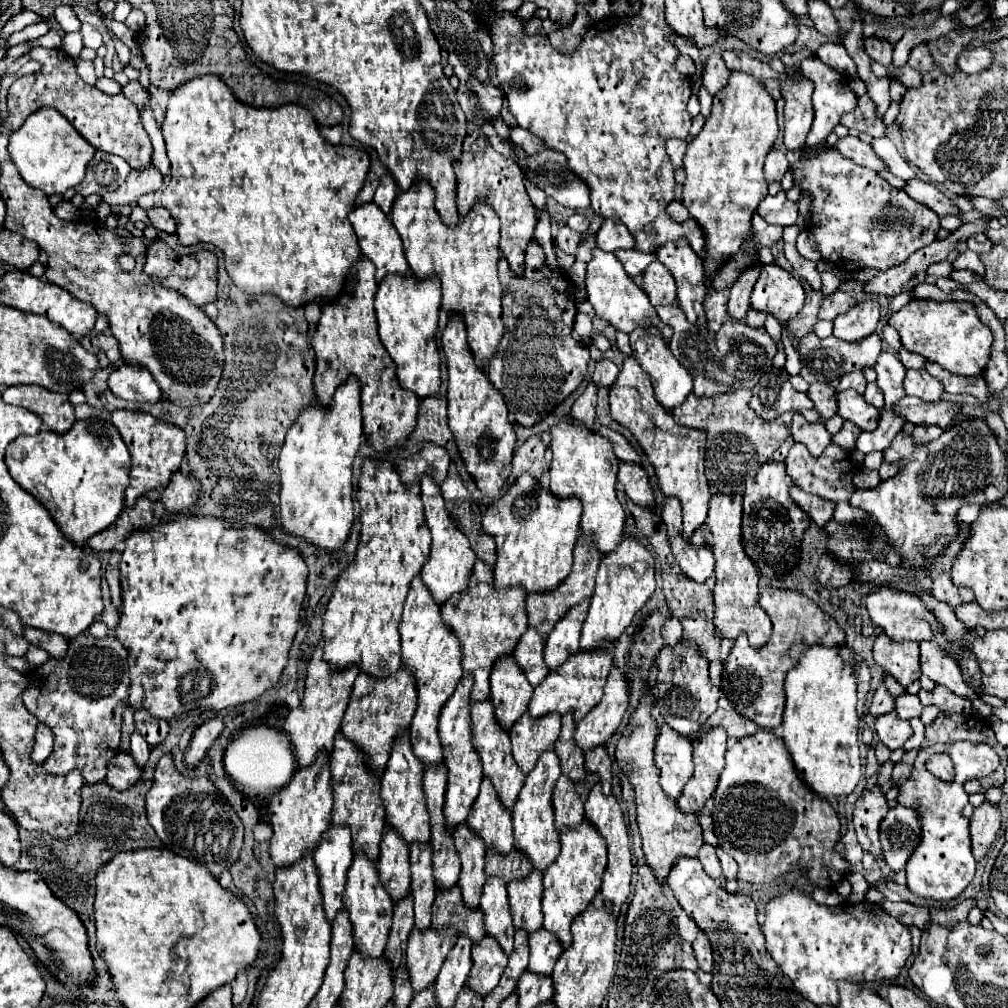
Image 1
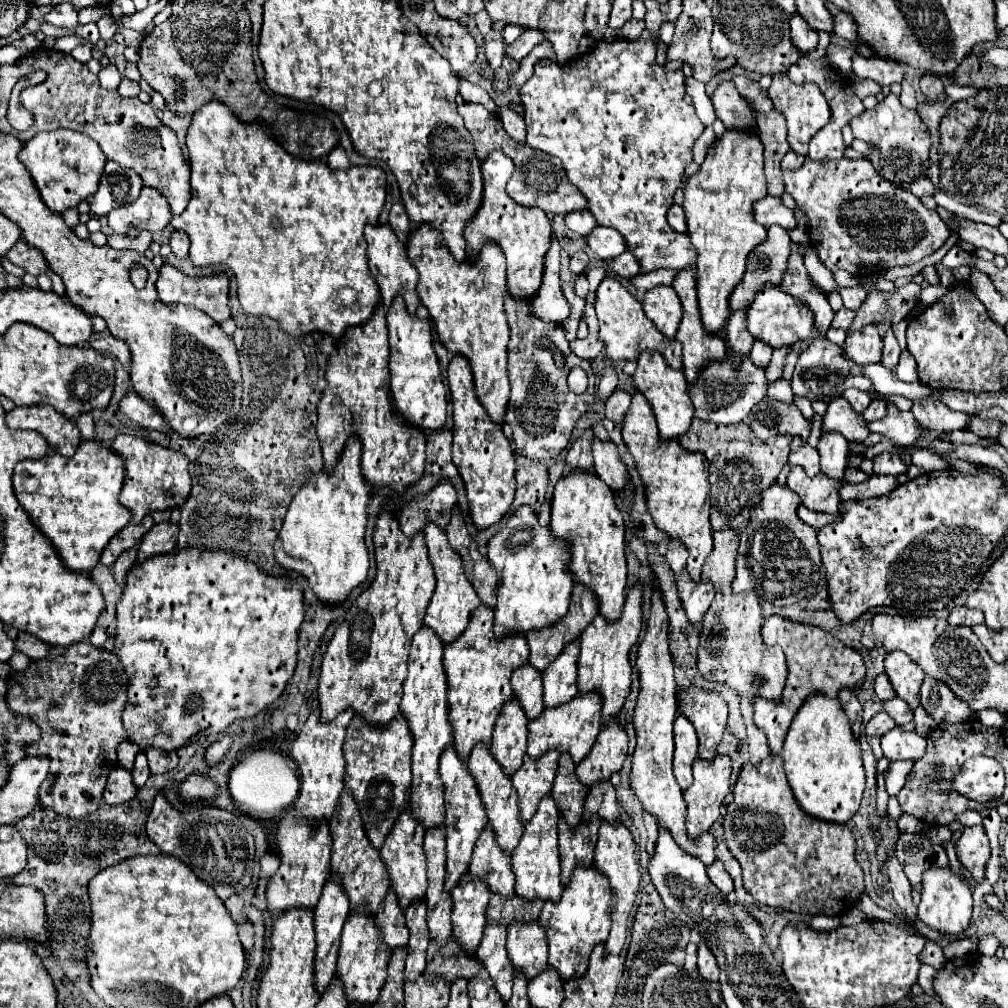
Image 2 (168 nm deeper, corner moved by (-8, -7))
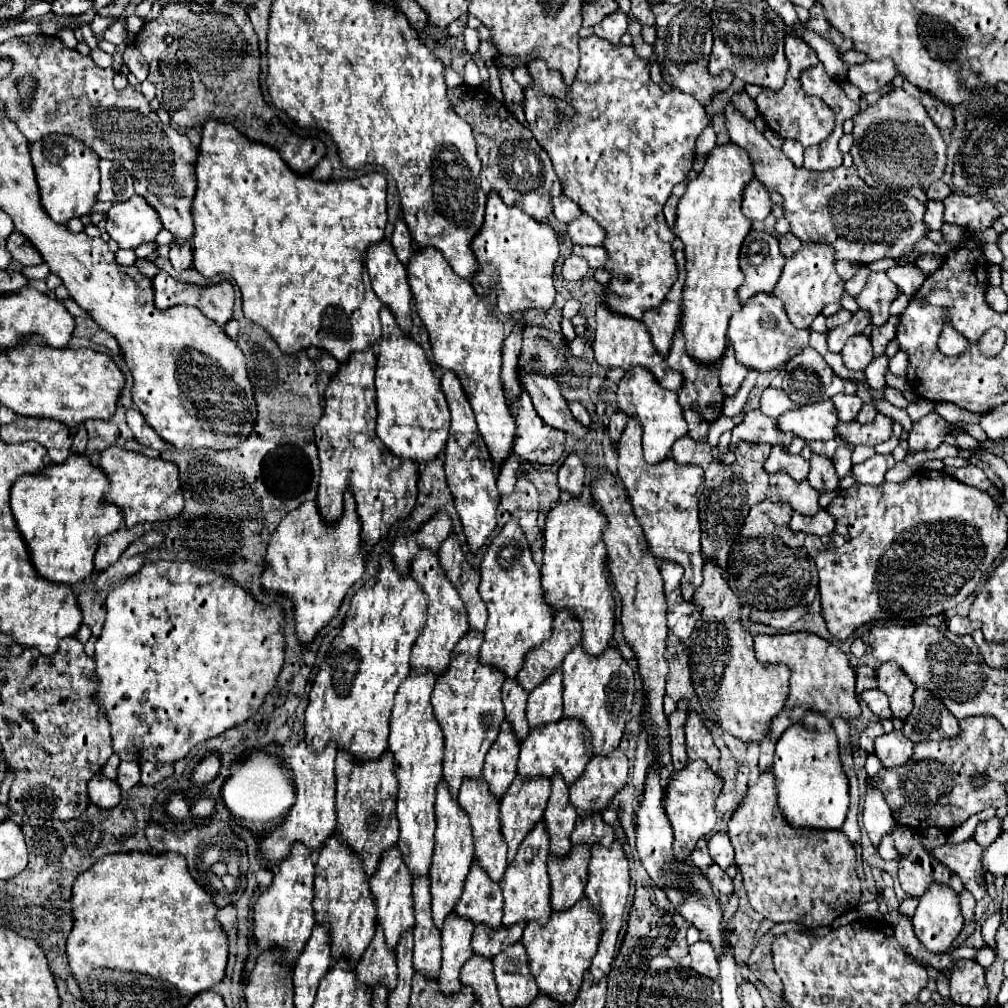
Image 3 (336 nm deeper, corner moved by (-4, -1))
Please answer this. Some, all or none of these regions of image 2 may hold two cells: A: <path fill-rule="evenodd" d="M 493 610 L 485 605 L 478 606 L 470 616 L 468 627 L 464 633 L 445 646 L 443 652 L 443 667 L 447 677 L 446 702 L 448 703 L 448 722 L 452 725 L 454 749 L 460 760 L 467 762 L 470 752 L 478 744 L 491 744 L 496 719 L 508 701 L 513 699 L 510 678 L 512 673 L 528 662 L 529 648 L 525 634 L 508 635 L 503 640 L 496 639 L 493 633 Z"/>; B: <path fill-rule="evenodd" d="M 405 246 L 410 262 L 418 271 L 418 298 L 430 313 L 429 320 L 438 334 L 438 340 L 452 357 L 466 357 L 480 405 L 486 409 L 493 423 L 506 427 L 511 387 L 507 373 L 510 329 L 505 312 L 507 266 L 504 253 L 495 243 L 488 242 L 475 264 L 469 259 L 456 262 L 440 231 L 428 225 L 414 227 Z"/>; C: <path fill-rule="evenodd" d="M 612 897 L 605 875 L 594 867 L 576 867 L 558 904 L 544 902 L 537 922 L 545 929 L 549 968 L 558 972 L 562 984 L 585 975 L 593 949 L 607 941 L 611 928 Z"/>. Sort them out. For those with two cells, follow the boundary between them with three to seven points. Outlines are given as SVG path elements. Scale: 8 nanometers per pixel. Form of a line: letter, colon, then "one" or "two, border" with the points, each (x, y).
A: one
B: one
C: one

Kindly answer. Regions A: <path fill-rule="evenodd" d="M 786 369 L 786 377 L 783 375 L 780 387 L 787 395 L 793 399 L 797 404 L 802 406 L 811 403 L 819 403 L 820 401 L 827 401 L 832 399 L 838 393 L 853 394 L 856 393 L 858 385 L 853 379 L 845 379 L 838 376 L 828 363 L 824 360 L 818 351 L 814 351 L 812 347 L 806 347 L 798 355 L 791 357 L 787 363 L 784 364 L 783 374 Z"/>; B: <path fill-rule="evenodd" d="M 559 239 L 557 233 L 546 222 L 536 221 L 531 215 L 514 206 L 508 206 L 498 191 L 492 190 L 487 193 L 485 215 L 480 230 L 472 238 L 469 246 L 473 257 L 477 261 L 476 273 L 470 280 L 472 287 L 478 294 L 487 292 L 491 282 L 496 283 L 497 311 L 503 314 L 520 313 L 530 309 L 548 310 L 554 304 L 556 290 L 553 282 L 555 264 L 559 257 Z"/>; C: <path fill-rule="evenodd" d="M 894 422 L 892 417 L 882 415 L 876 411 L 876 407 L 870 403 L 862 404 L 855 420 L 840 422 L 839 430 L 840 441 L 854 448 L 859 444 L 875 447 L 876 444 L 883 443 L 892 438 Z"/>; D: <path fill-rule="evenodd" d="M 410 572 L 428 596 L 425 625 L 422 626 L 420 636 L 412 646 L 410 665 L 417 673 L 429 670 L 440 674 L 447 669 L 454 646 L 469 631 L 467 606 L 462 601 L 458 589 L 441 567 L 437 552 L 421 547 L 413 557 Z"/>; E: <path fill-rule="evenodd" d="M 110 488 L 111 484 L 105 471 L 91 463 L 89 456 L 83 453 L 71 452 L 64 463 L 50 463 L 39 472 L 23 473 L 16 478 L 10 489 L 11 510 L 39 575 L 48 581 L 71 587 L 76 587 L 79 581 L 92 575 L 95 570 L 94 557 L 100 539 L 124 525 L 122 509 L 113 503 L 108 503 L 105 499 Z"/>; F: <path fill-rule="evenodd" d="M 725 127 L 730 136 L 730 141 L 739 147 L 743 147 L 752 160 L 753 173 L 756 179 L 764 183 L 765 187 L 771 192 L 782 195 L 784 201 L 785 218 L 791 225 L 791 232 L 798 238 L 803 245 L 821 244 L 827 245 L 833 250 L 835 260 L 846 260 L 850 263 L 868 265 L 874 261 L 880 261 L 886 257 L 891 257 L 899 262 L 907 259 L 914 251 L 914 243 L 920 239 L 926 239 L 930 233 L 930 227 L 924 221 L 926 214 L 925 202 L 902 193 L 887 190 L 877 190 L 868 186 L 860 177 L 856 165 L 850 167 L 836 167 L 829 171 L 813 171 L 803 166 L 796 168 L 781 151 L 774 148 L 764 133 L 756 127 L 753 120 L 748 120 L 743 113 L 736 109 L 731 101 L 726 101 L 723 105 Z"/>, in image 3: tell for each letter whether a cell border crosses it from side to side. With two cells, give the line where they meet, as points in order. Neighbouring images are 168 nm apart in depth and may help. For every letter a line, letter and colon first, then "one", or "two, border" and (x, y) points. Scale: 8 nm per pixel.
A: one
B: one
C: two, border (879, 412), (869, 422), (855, 420)
D: one
E: one
F: one

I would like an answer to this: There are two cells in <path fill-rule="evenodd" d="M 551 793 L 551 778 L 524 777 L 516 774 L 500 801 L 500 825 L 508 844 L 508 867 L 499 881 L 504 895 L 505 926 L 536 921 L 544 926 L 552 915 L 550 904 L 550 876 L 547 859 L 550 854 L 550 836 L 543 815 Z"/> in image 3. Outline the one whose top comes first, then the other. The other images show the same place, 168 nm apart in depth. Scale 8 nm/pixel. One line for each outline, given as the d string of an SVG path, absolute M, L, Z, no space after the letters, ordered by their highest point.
M516 774L516 778L513 779L506 793L503 793L500 801L500 825L502 835L508 844L508 864L514 860L518 847L526 834L543 818L550 793L551 778L546 776L524 777L519 774Z
M545 819L534 826L520 843L518 852L512 863L508 864L504 876L499 881L504 895L504 915L502 922L505 926L515 923L528 924L536 921L544 926L552 915L550 904L550 876L548 874L547 859L550 854L550 836Z

